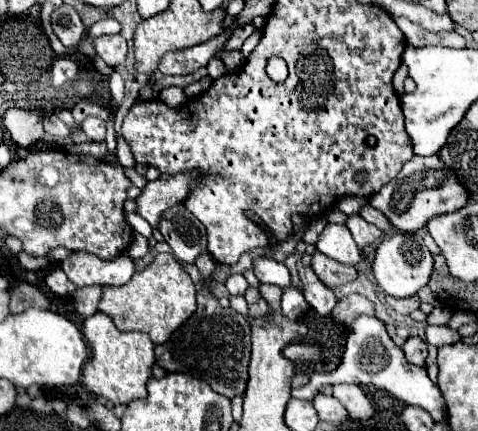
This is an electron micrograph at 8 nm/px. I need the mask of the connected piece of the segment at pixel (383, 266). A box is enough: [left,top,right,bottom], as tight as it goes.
[373,231,433,299]

